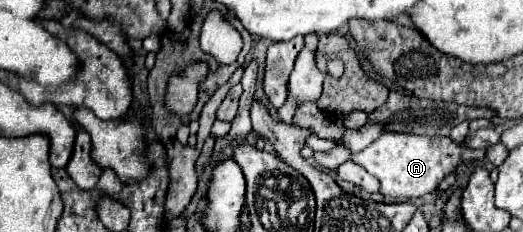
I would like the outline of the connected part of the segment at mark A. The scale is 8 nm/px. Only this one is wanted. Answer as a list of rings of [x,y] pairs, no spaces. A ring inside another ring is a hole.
[[[384,133],[370,147],[366,147],[364,151],[360,151],[358,155],[352,155],[352,161],[358,163],[358,165],[362,165],[370,175],[378,177],[378,181],[380,181],[380,193],[382,195],[396,197],[396,199],[414,199],[414,197],[422,197],[426,193],[432,193],[432,189],[436,189],[436,185],[452,169],[456,169],[462,161],[466,161],[466,159],[484,159],[484,157],[486,157],[484,151],[472,151],[472,153],[468,153],[468,149],[464,145],[454,143],[450,137],[422,137],[422,135],[412,135],[412,133]]]

